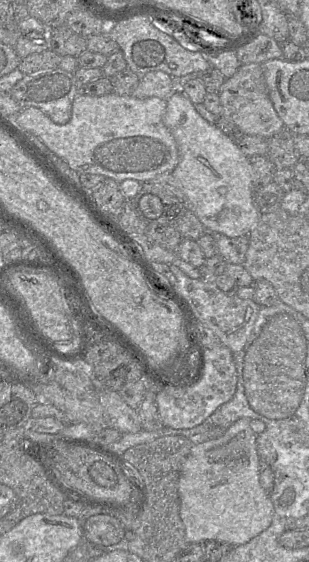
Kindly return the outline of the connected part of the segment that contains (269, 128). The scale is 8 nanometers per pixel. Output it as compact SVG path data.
M261 64L240 65L237 72L225 80L218 95L223 107L222 116L233 122L244 135L268 139L286 129L270 99Z

